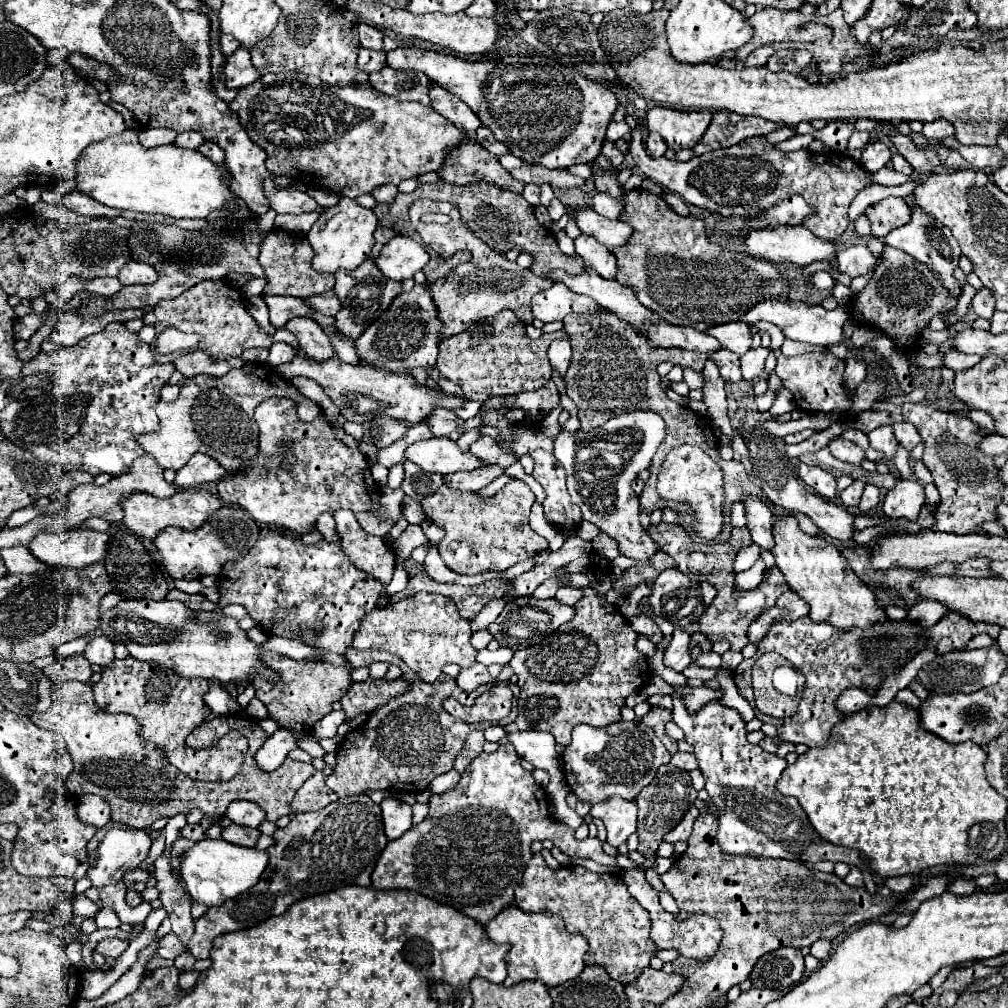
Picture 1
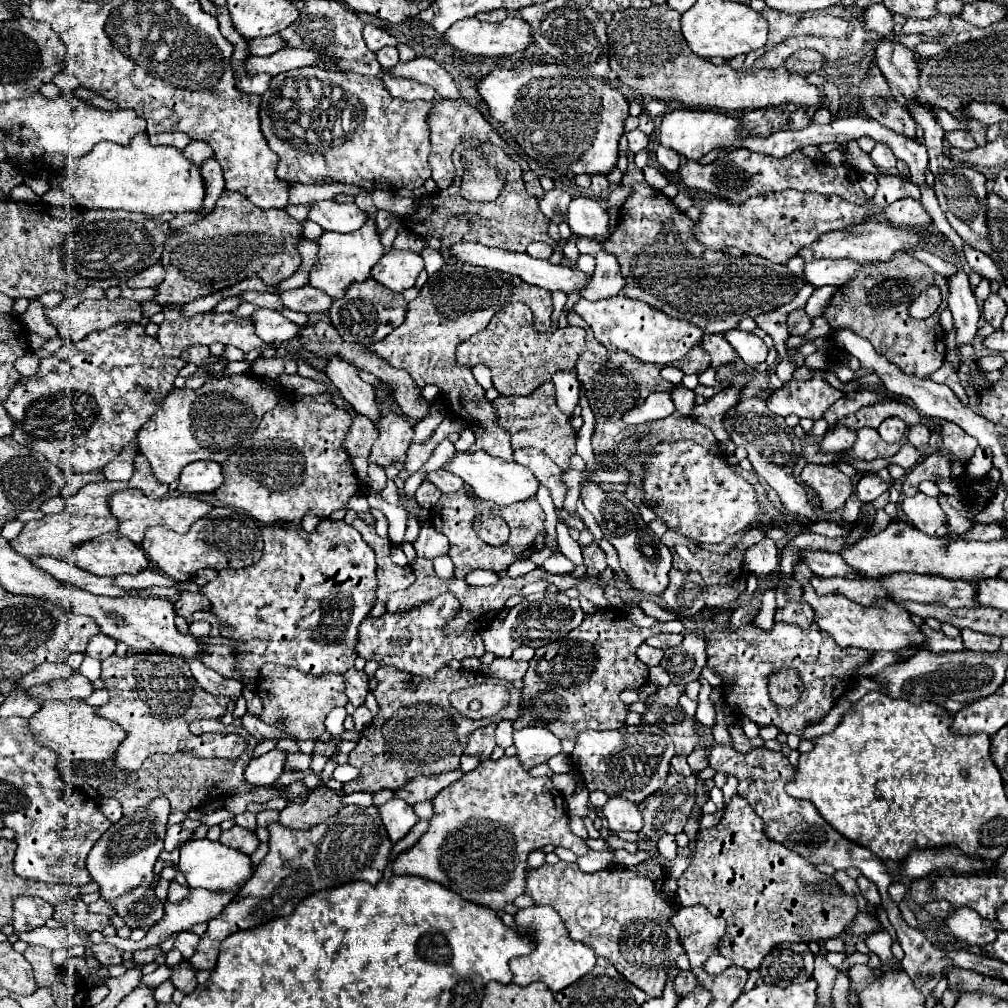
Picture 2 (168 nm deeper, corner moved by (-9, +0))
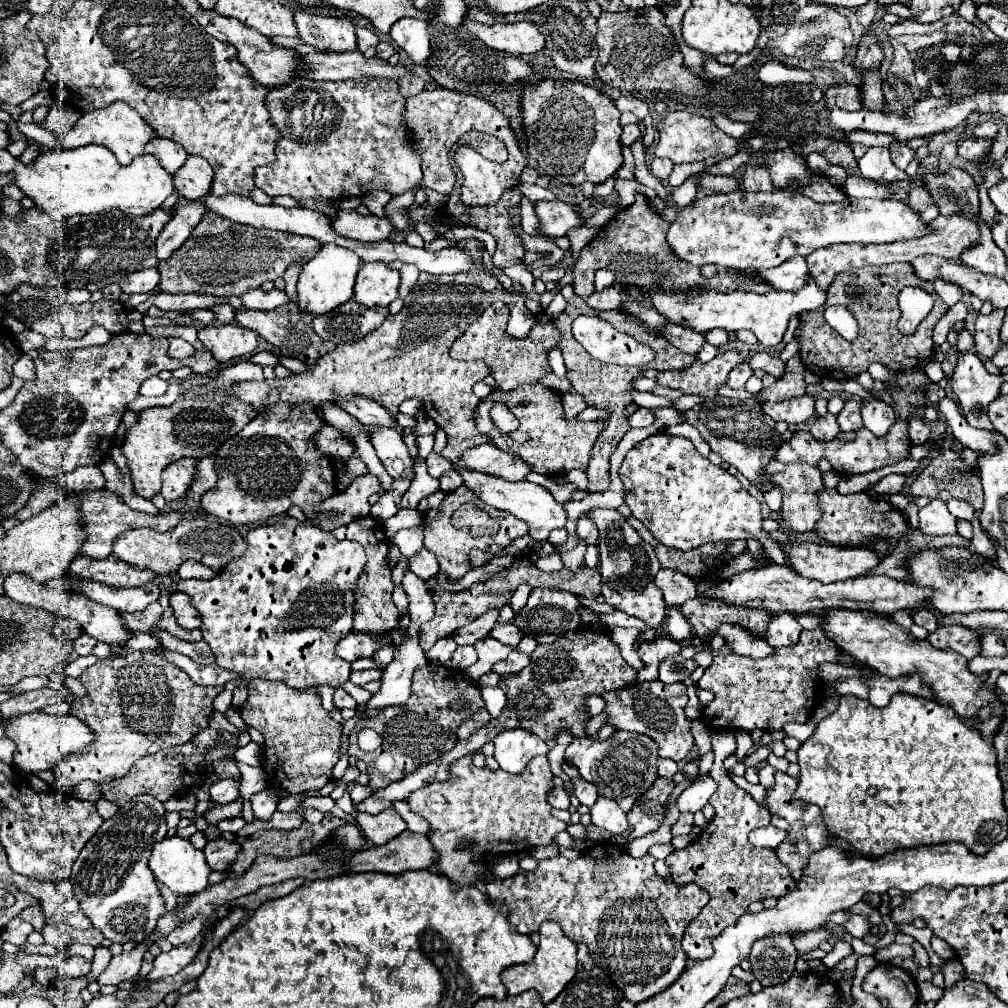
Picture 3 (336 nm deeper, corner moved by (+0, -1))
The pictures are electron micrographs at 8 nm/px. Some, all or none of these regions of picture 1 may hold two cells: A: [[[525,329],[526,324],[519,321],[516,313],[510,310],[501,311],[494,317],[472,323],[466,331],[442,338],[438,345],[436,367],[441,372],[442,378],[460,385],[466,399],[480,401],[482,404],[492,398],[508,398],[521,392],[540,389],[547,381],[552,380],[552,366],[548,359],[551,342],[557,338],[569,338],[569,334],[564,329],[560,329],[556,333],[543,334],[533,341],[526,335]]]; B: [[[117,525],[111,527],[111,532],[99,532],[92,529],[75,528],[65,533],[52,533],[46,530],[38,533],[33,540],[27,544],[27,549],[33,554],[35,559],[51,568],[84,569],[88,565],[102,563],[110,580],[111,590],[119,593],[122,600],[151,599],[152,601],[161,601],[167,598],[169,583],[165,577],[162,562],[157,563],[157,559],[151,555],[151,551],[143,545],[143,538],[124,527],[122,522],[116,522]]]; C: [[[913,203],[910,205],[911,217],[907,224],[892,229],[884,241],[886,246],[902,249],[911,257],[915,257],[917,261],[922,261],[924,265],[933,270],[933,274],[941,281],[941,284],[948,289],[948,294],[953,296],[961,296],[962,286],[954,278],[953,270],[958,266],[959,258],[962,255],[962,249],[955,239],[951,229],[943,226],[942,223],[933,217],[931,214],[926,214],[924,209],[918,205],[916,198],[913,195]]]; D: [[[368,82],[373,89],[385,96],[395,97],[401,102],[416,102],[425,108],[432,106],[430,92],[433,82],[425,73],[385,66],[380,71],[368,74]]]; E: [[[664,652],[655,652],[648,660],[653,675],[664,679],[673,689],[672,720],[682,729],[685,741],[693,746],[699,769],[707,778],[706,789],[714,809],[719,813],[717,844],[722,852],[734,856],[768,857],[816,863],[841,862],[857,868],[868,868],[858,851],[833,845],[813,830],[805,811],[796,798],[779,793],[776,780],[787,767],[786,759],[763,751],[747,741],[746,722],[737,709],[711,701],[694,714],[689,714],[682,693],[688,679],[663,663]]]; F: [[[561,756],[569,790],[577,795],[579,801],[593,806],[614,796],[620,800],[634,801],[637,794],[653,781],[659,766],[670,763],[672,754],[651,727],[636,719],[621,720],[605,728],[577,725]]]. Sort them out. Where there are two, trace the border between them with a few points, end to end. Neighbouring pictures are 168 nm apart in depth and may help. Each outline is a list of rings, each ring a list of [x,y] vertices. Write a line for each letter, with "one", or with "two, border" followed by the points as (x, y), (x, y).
A: one
B: two, border (110, 532), (105, 547), (102, 562)
C: one
D: one
E: one
F: one

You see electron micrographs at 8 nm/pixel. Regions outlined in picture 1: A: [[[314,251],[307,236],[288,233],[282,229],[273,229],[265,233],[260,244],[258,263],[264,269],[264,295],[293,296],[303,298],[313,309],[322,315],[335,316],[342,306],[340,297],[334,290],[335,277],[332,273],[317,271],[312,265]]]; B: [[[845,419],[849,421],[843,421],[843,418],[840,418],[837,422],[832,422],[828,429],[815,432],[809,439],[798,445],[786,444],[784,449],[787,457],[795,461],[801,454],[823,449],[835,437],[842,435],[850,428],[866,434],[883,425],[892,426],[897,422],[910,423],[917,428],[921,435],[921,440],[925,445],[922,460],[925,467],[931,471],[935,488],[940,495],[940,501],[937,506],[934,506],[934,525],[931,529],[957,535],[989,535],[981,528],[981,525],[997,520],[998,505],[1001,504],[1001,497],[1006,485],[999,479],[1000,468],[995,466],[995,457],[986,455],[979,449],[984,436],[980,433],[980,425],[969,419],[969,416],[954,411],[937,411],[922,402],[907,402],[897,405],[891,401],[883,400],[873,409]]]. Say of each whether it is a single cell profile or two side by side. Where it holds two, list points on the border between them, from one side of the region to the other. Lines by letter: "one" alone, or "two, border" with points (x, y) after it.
A: two, border (332, 291), (313, 294), (304, 299)
B: one

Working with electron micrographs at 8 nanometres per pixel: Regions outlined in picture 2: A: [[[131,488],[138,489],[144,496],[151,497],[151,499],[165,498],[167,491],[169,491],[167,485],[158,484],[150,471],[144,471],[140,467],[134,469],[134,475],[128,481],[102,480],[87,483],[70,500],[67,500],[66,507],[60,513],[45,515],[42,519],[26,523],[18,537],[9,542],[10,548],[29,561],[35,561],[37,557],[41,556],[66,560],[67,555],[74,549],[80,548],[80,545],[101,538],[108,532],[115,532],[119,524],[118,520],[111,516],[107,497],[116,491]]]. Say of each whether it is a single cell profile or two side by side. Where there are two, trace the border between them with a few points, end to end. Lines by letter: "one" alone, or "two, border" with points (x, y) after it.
A: one

